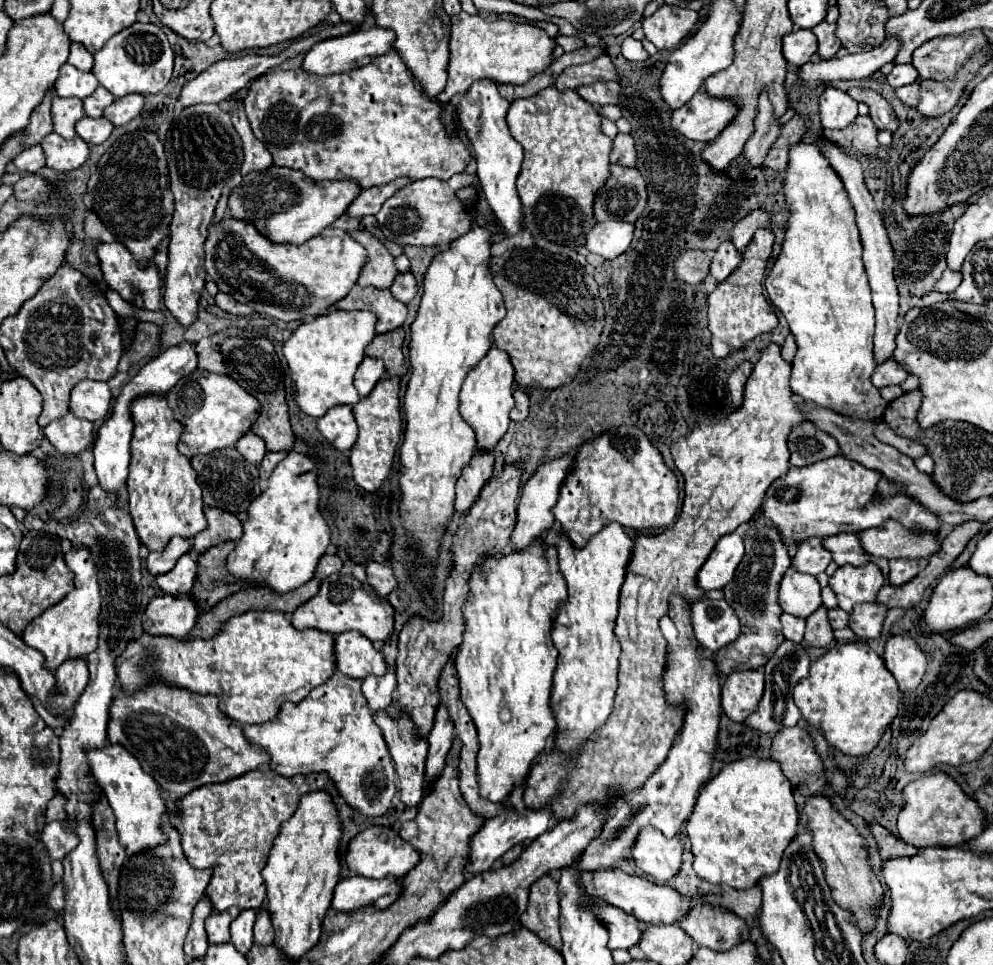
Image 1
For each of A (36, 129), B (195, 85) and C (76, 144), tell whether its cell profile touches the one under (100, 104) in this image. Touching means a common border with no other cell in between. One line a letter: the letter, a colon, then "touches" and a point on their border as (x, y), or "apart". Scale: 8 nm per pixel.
A: apart
B: apart
C: apart

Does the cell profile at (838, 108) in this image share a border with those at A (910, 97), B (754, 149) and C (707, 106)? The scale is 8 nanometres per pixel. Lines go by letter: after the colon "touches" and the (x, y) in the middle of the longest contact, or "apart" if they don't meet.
A: apart
B: apart
C: apart

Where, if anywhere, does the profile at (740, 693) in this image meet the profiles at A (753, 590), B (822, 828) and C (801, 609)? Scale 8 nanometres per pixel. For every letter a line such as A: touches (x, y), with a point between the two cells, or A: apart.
A: touches (742, 669)
B: apart
C: apart

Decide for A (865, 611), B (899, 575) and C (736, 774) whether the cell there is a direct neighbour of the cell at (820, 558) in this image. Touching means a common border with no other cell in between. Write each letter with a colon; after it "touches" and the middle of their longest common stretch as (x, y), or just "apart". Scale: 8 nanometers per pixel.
A: apart
B: apart
C: apart

